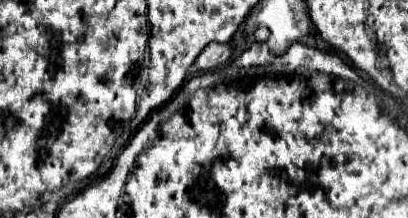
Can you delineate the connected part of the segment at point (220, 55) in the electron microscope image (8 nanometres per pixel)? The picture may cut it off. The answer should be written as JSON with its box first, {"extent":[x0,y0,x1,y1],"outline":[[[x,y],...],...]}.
{"extent":[195,43,233,71],"outline":[[[211,43],[209,47],[205,47],[201,51],[201,55],[195,61],[195,67],[197,69],[205,69],[205,71],[215,69],[215,67],[227,63],[227,59],[231,57],[231,51],[233,49],[231,49],[229,43]]]}

